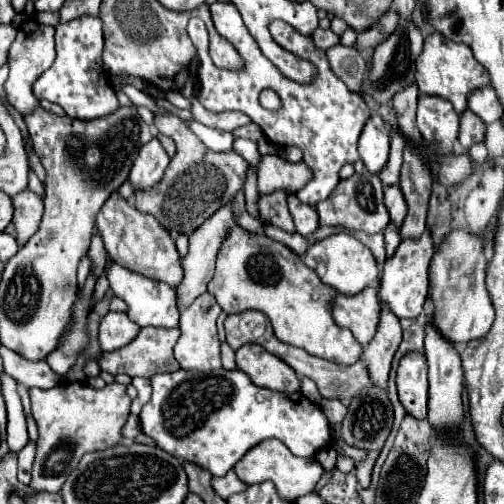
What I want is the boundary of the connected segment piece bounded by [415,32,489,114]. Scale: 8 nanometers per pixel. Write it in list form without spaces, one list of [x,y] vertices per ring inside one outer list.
[[[431,32],[425,38],[425,46],[421,56],[417,58],[417,86],[421,94],[429,94],[429,96],[441,96],[447,98],[457,114],[463,114],[463,110],[467,108],[467,96],[489,84],[489,72],[485,70],[485,66],[481,66],[473,52],[469,50],[469,46],[465,44],[455,44],[449,42],[443,34],[439,32]]]

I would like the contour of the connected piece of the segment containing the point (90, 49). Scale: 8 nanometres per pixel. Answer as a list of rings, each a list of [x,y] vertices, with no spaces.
[[[81,16],[65,24],[55,26],[57,58],[49,70],[45,70],[33,84],[33,94],[39,100],[49,100],[59,104],[69,118],[95,120],[105,118],[119,110],[119,100],[111,84],[111,76],[105,72],[101,62],[103,54],[103,30],[101,20],[91,16]]]

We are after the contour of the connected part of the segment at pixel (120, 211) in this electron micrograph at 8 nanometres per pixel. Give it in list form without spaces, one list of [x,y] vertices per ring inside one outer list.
[[[117,192],[103,204],[97,214],[97,230],[101,232],[105,250],[113,262],[133,270],[137,274],[145,274],[145,278],[153,278],[157,282],[165,282],[171,288],[177,288],[183,278],[183,266],[175,242],[167,234],[167,230],[149,214],[141,214],[135,206],[129,206]]]

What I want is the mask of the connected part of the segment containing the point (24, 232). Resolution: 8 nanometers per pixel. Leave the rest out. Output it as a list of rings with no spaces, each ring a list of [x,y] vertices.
[[[25,190],[13,198],[13,224],[15,224],[15,238],[19,246],[25,246],[25,242],[37,232],[37,226],[41,222],[43,214],[43,200],[35,196],[31,190]]]

